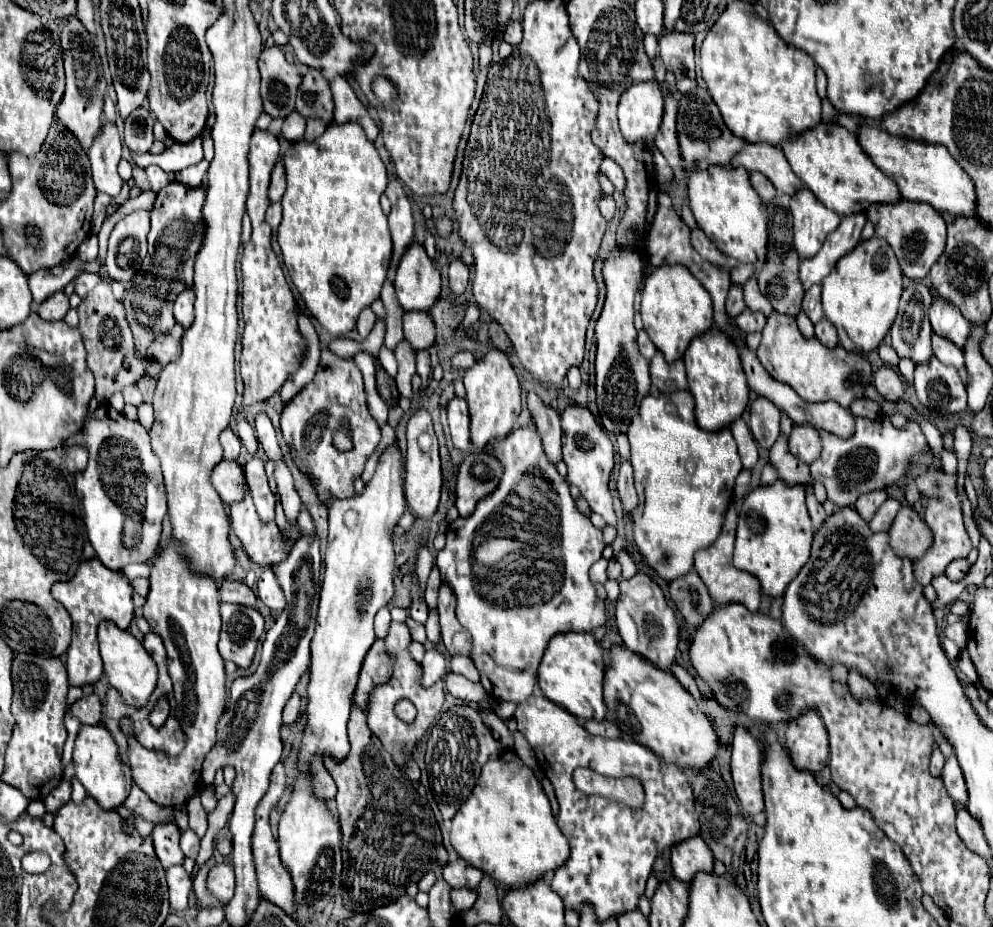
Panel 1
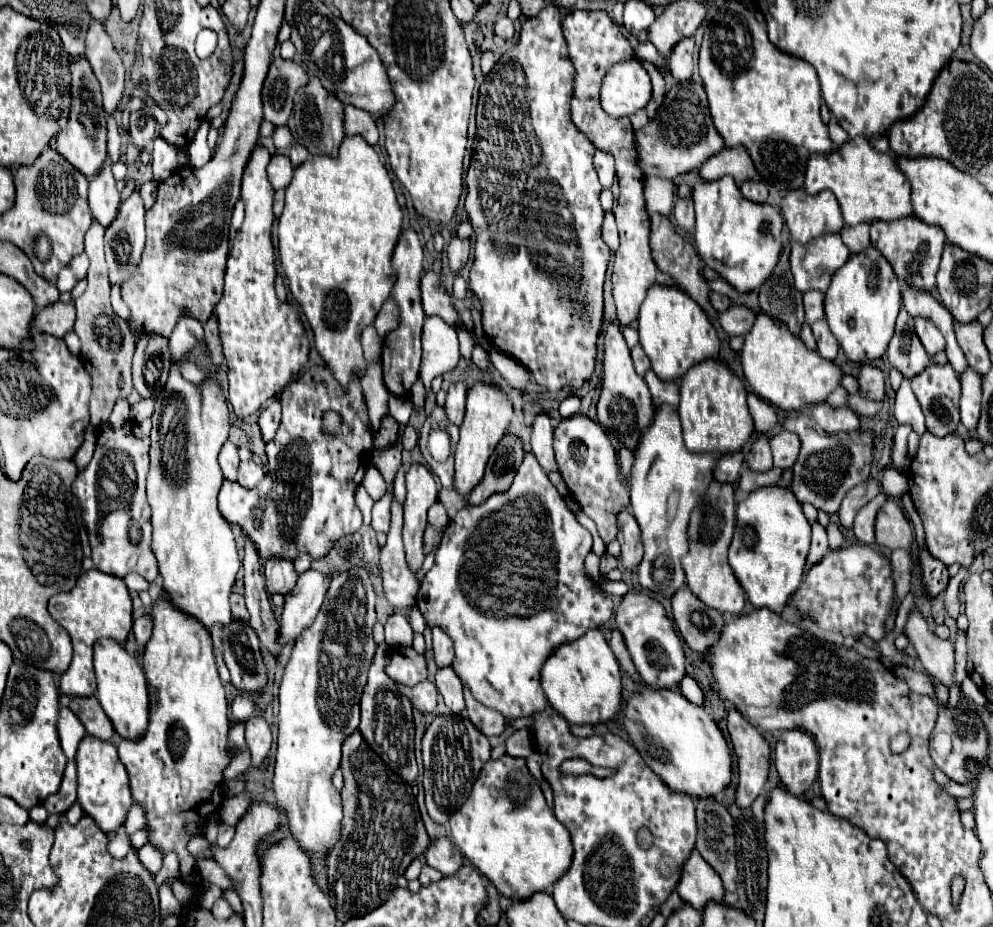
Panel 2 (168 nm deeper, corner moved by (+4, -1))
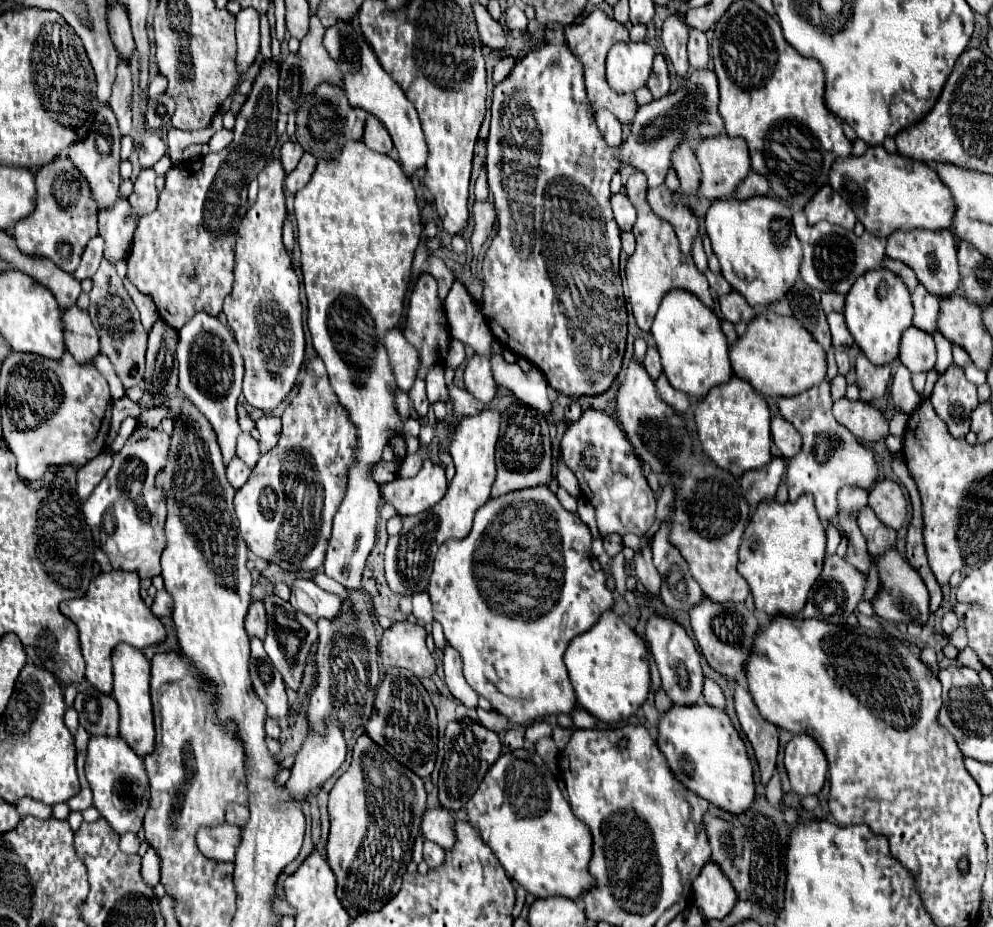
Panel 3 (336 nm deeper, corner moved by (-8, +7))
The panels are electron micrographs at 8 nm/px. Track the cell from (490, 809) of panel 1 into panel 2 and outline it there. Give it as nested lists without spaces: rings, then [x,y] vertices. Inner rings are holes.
[[[501,756],[497,760],[491,758],[489,762],[485,762],[477,782],[473,784],[471,796],[465,800],[461,810],[457,810],[451,816],[449,824],[451,824],[451,838],[455,846],[461,850],[461,854],[469,858],[473,866],[481,874],[485,874],[505,898],[525,900],[535,892],[545,892],[555,884],[557,878],[561,878],[561,874],[565,874],[565,868],[571,866],[573,858],[571,836],[565,830],[565,826],[557,822],[553,810],[547,806],[539,784],[525,766],[525,758]]]

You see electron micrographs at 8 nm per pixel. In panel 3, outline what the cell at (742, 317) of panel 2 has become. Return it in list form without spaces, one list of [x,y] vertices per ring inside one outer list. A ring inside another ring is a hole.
[[[731,292],[725,298],[719,298],[719,308],[725,320],[737,324],[737,322],[751,322],[755,318],[755,308],[749,306],[749,302],[739,294]]]

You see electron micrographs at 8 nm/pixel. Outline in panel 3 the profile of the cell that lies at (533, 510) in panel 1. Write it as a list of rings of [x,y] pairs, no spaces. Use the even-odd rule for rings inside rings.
[[[539,484],[539,486],[533,486],[533,488],[509,492],[509,494],[499,496],[499,498],[491,498],[485,506],[481,506],[481,510],[477,510],[471,532],[461,540],[451,538],[437,552],[433,574],[431,574],[429,588],[427,588],[429,596],[431,596],[431,602],[433,602],[435,620],[441,622],[447,642],[461,654],[461,658],[463,658],[463,674],[465,674],[465,680],[469,682],[469,686],[479,696],[487,698],[497,712],[501,712],[503,716],[507,716],[515,724],[527,724],[527,722],[533,722],[535,718],[545,718],[549,714],[561,714],[561,712],[569,714],[573,710],[573,706],[577,704],[575,698],[573,698],[573,688],[569,686],[567,670],[565,670],[565,664],[563,664],[563,654],[565,654],[569,642],[575,636],[591,630],[599,622],[601,614],[613,610],[613,590],[607,588],[607,584],[605,584],[607,580],[605,580],[605,574],[601,572],[601,568],[593,566],[591,542],[593,542],[591,530],[579,518],[579,514],[565,510],[561,506],[561,502],[557,500],[557,496],[549,490],[549,486]]]

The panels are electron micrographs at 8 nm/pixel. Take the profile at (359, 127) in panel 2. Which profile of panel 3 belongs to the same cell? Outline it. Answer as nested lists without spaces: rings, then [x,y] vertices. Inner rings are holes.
[[[373,114],[367,116],[363,142],[365,142],[369,148],[373,148],[373,150],[377,150],[377,152],[381,152],[381,154],[389,154],[389,152],[393,150],[393,142],[391,142],[391,136],[389,136],[387,128],[381,126],[381,122],[379,122]]]

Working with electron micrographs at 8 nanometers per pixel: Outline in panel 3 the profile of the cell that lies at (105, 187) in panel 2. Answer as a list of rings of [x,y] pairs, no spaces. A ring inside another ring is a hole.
[[[119,196],[111,208],[99,210],[99,236],[105,238],[105,258],[119,262],[129,256],[137,218],[131,214],[129,200]]]

